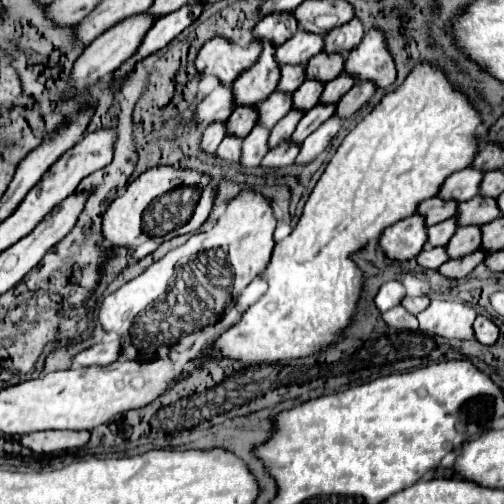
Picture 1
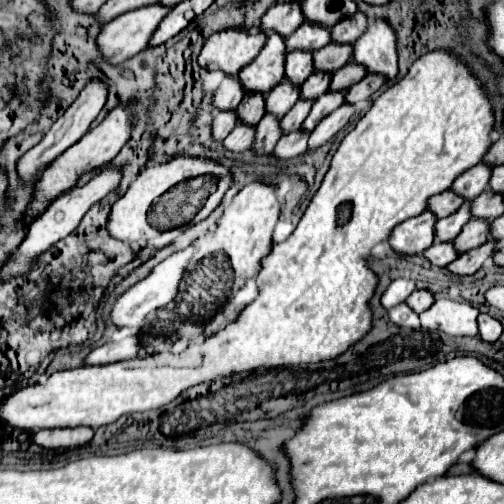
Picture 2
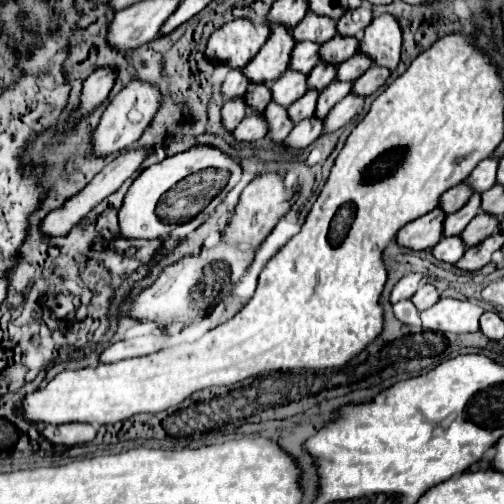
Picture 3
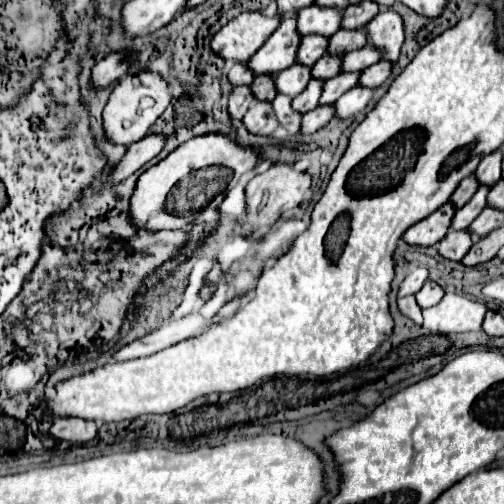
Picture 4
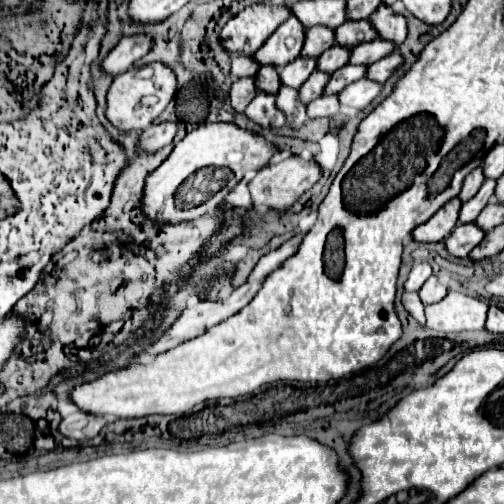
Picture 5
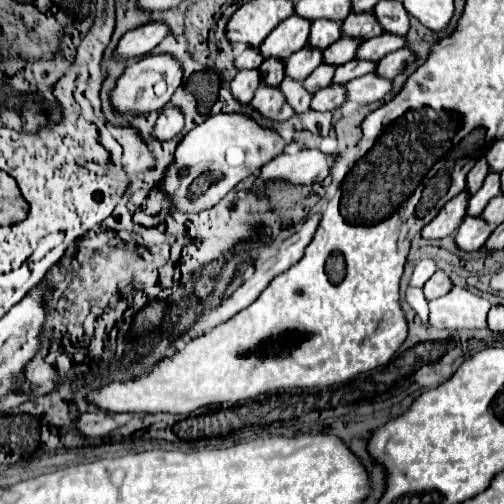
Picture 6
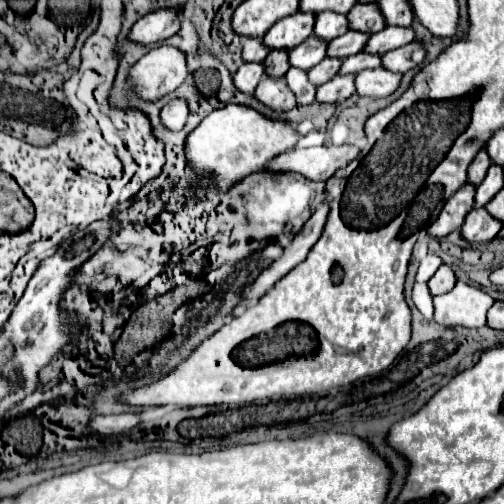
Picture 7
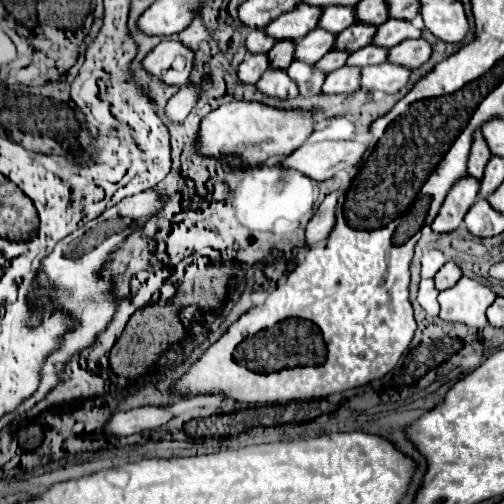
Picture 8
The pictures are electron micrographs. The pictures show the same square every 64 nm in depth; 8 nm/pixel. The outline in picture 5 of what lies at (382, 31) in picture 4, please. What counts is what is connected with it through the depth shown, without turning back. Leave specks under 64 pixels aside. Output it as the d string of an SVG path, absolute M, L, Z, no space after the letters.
M380 4L378 10L370 16L372 26L376 28L378 36L384 40L396 40L396 44L402 44L406 38L406 18L400 14L394 14L390 6Z

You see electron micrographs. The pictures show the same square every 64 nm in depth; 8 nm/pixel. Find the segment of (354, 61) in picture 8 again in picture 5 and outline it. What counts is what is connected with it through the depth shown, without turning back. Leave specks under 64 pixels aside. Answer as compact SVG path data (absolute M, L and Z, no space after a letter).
M346 64L344 68L340 68L340 70L336 70L336 72L332 74L332 78L330 78L330 82L326 84L326 90L324 90L324 92L336 92L336 94L340 94L340 92L346 88L346 84L364 78L366 72L368 72L368 66L362 66L362 64L360 64L360 66Z

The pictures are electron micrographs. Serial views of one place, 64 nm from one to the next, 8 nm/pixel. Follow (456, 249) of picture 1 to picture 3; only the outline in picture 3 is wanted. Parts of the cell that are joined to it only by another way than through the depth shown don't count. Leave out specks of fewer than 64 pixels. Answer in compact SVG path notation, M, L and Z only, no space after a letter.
M480 212L476 216L476 220L472 220L468 224L468 228L464 228L464 232L460 236L464 236L466 246L474 246L480 244L484 238L488 238L492 232L498 232L500 226L500 216L488 214L488 212Z

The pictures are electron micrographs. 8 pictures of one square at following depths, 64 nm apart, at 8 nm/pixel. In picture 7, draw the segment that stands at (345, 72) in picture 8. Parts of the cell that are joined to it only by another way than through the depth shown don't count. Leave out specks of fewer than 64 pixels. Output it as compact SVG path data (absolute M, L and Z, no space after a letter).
M336 74L332 80L322 84L316 92L316 100L320 102L342 102L354 94L356 74Z

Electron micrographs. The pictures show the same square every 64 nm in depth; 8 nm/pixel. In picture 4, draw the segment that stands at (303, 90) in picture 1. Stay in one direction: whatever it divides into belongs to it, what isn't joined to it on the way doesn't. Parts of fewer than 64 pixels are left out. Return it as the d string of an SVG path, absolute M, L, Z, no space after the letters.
M326 52L314 66L312 66L312 76L320 78L320 80L328 80L332 76L336 76L336 72L340 72L342 68L342 58L340 54L330 54Z

